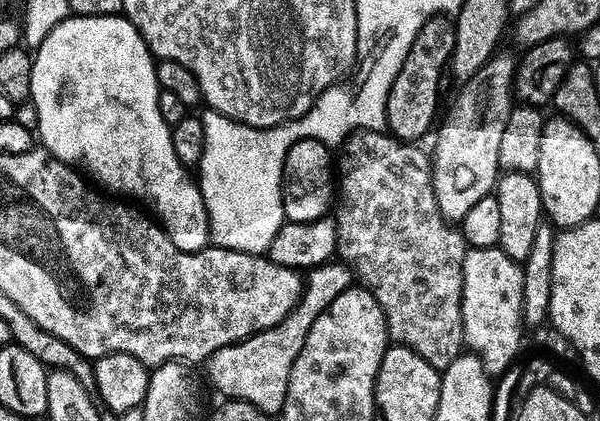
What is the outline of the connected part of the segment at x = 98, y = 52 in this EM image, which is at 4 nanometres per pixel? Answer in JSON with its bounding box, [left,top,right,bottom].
[30,16,211,254]

